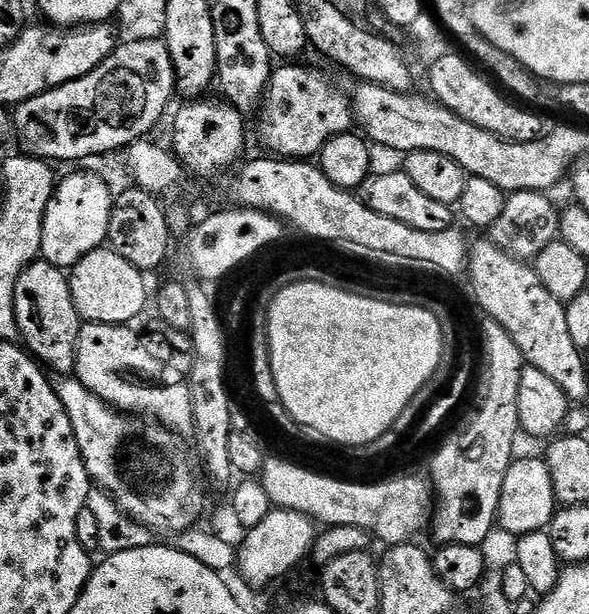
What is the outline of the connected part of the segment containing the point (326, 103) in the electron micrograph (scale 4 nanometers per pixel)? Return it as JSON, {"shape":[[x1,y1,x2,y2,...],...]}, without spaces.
{"shape":[[285,63,274,68,269,80,267,96,263,101,265,121,269,124,269,145,281,159,313,159,332,137,350,132,355,125,355,112,350,98,345,97,313,69,304,69,301,63]]}

